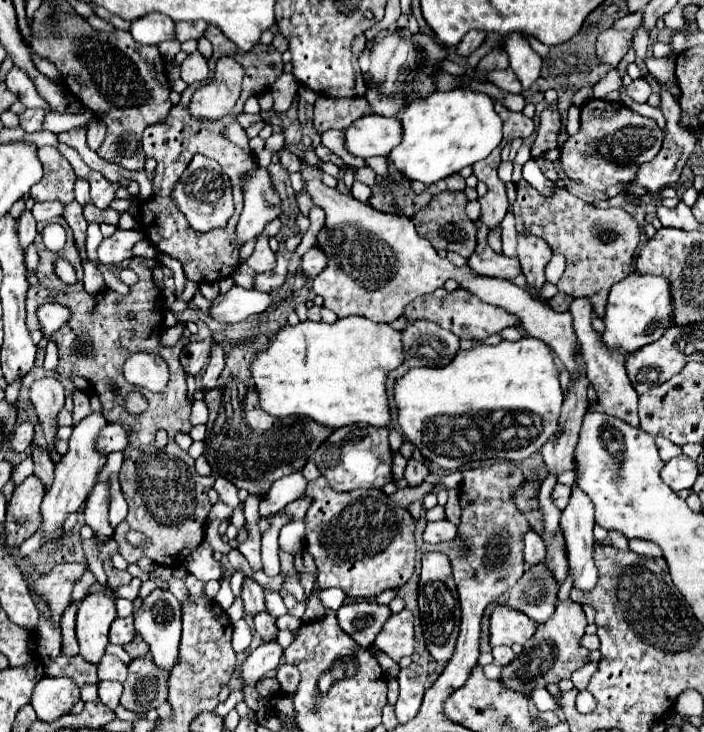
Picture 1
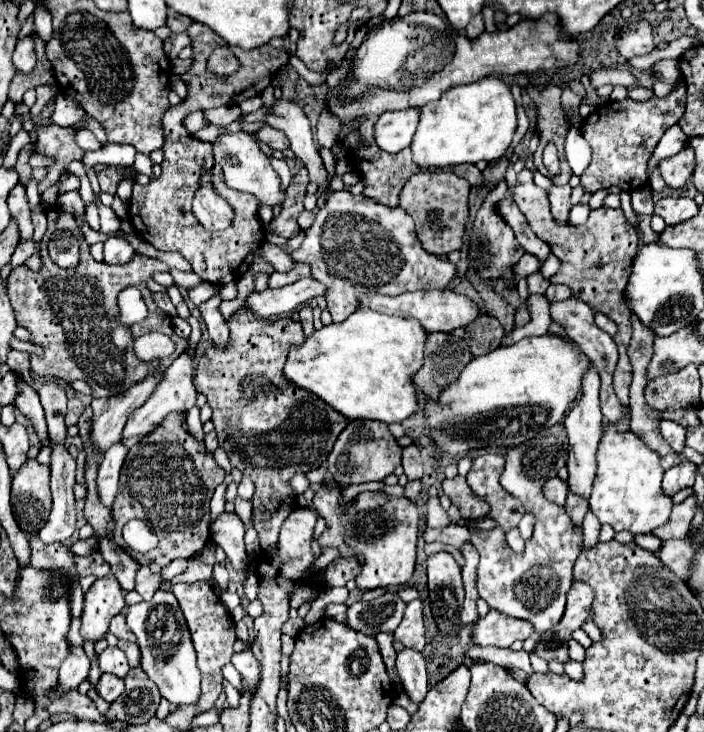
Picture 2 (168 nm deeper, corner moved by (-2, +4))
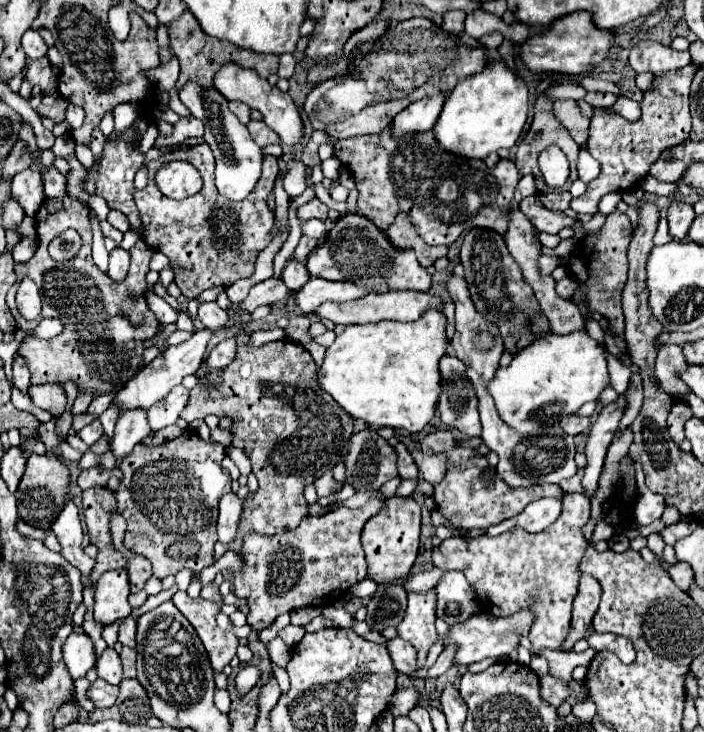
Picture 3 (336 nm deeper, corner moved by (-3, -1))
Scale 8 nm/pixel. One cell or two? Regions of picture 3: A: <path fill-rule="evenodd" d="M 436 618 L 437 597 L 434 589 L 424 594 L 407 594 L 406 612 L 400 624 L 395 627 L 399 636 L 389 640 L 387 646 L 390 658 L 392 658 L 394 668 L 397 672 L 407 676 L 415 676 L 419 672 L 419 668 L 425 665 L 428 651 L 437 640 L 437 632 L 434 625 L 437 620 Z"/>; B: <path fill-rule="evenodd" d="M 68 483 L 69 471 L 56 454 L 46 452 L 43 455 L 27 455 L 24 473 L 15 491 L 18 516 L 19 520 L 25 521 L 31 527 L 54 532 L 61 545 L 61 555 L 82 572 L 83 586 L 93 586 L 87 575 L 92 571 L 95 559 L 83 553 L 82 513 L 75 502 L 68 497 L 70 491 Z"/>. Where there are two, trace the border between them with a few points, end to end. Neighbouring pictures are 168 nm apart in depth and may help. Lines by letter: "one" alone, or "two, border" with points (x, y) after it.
A: two, border (399, 635), (415, 649), (416, 660), (420, 666)
B: two, border (68, 497), (53, 521), (51, 529)

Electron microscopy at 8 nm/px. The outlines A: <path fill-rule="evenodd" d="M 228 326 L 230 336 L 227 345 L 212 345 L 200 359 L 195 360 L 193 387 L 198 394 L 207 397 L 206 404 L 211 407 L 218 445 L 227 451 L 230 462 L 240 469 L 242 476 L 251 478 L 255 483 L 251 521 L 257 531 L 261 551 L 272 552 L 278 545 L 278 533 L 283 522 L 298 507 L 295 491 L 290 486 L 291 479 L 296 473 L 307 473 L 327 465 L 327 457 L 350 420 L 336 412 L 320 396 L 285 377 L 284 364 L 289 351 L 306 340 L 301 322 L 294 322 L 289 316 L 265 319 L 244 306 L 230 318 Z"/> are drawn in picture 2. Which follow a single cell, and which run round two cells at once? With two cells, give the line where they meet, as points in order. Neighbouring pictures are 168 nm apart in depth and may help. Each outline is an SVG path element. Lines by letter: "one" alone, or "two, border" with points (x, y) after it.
A: one

